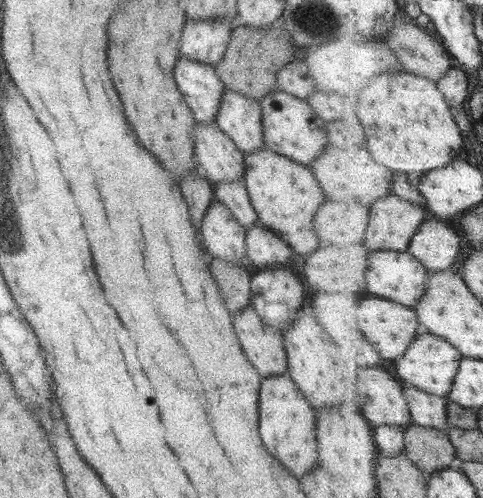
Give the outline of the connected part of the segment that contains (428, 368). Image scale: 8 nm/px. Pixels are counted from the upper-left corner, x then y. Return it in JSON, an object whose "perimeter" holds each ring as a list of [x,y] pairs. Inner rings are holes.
{"perimeter":[[[421,331],[412,342],[413,346],[408,348],[403,358],[397,362],[397,374],[400,378],[413,386],[417,386],[429,394],[447,397],[453,390],[453,385],[460,371],[461,361],[464,356],[447,340],[440,336]]]}

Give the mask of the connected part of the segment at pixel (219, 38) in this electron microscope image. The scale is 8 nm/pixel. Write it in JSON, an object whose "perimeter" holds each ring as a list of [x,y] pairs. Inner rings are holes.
{"perimeter":[[[187,19],[182,29],[179,56],[214,66],[221,60],[238,19]]]}

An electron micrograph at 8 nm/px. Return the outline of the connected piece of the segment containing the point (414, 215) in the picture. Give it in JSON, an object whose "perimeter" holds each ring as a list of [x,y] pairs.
{"perimeter":[[[393,194],[370,206],[370,218],[364,245],[369,252],[377,250],[409,251],[409,244],[425,222],[421,204],[411,204]]]}

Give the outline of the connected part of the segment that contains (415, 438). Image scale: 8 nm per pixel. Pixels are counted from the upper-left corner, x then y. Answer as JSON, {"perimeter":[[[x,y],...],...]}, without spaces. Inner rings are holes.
{"perimeter":[[[411,423],[405,427],[404,453],[417,466],[431,475],[448,469],[458,456],[448,430],[427,428]]]}

